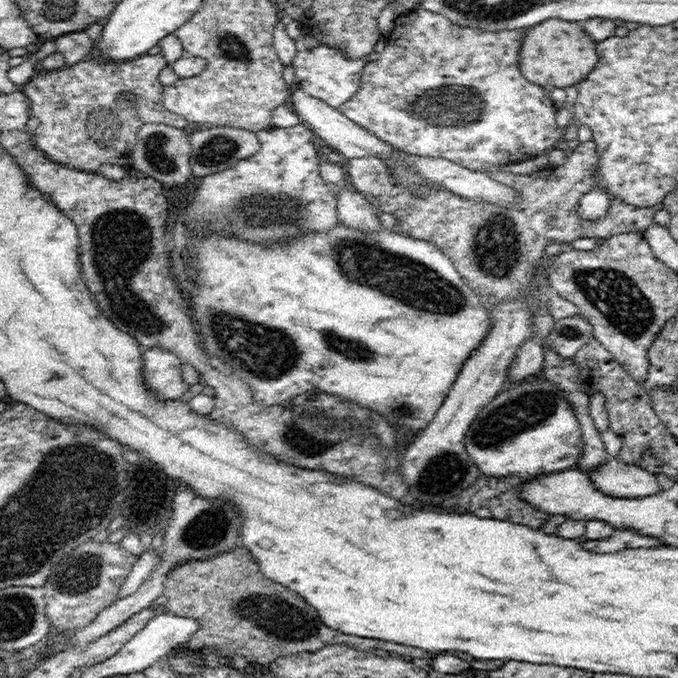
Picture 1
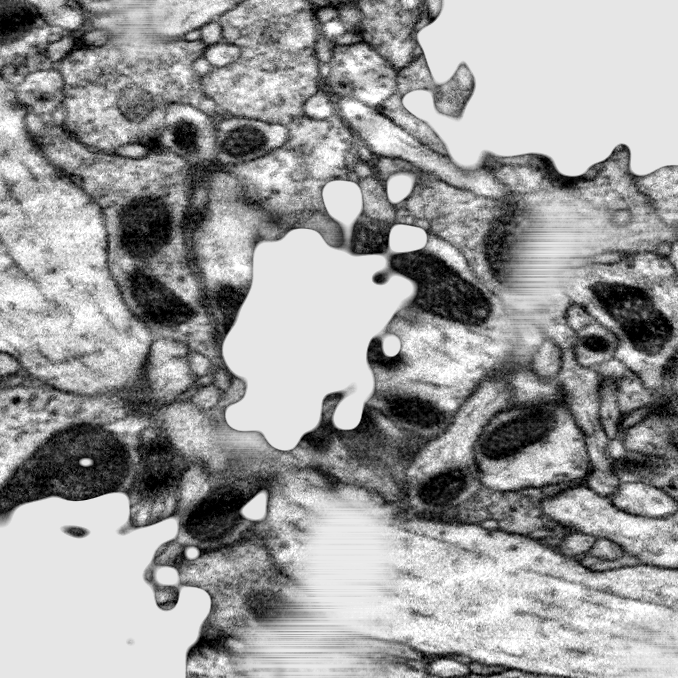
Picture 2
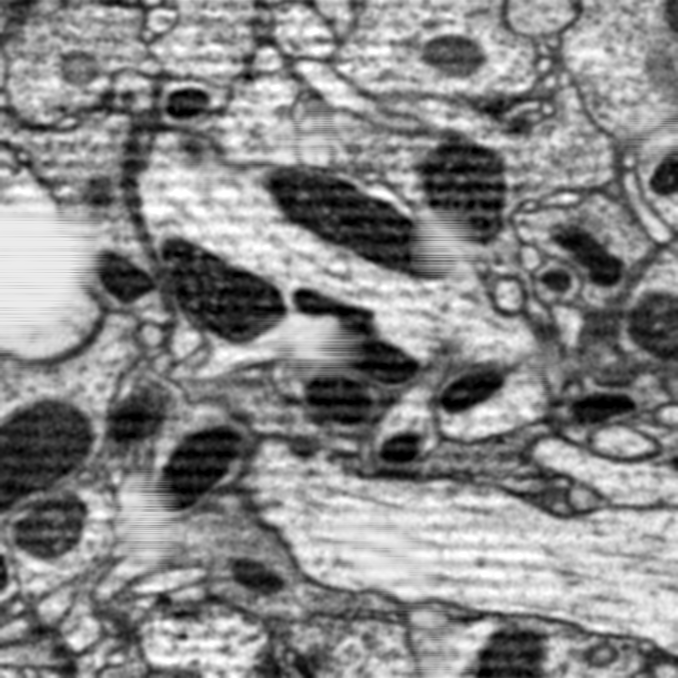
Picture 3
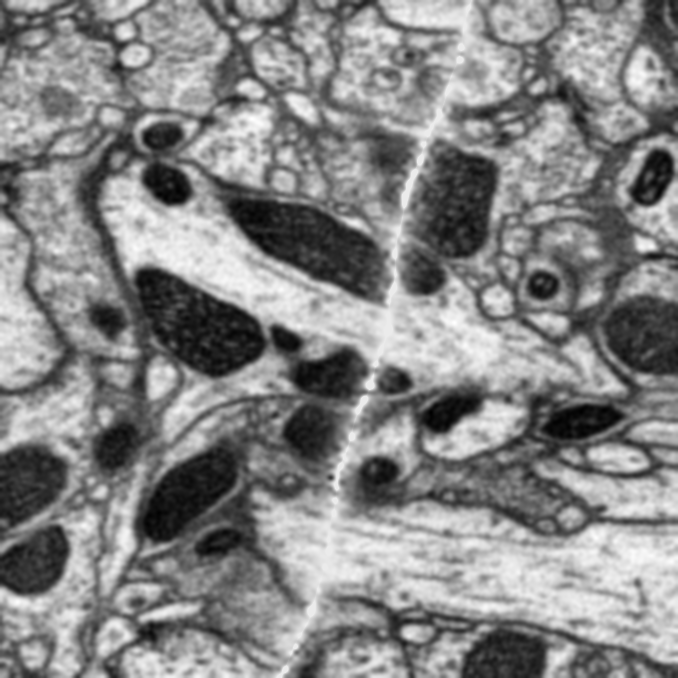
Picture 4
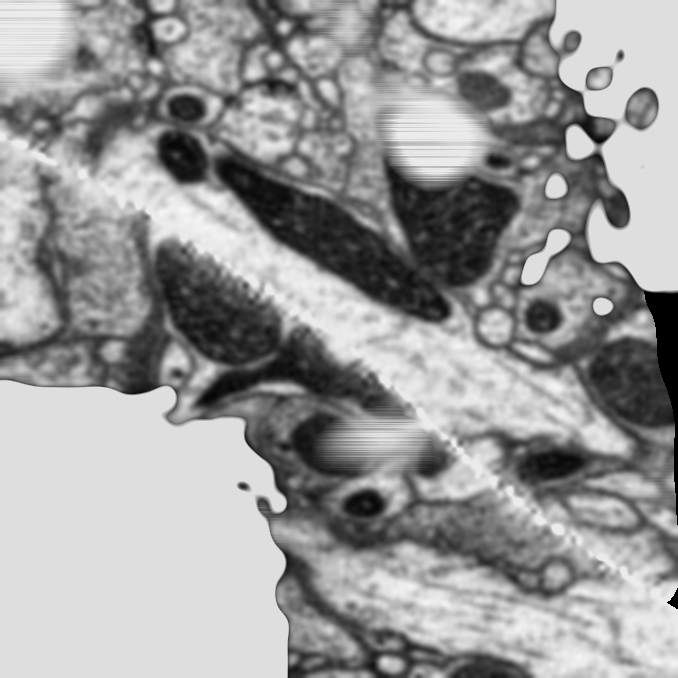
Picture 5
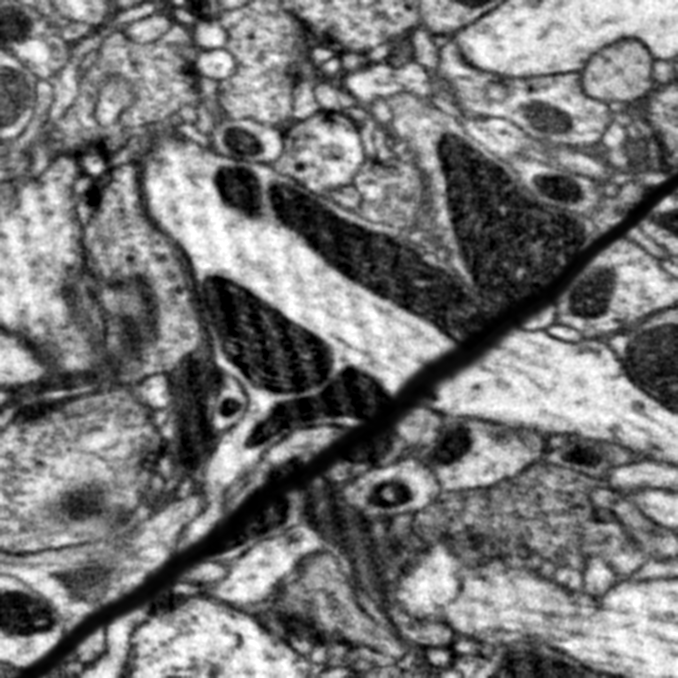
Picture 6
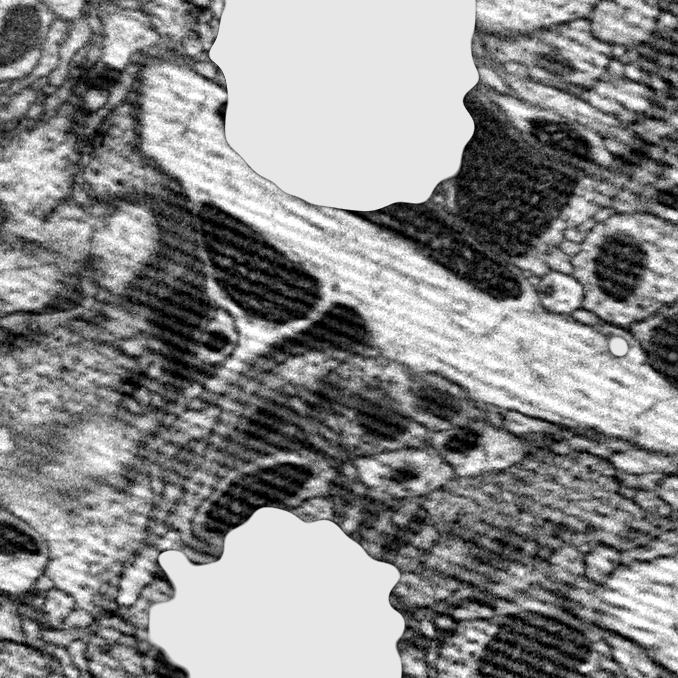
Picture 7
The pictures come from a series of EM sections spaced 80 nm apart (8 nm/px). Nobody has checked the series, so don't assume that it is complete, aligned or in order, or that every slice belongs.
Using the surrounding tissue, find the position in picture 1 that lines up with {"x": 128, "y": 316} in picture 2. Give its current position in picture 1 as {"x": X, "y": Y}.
{"x": 110, "y": 334}

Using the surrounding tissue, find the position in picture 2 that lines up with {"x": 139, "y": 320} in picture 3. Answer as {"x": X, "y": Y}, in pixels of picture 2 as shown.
{"x": 180, "y": 353}

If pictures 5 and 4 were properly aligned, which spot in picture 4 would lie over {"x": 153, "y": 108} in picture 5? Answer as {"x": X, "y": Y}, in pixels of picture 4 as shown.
{"x": 126, "y": 137}

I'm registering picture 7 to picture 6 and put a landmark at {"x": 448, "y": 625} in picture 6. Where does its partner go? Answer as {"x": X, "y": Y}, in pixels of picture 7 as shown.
{"x": 452, "y": 593}

